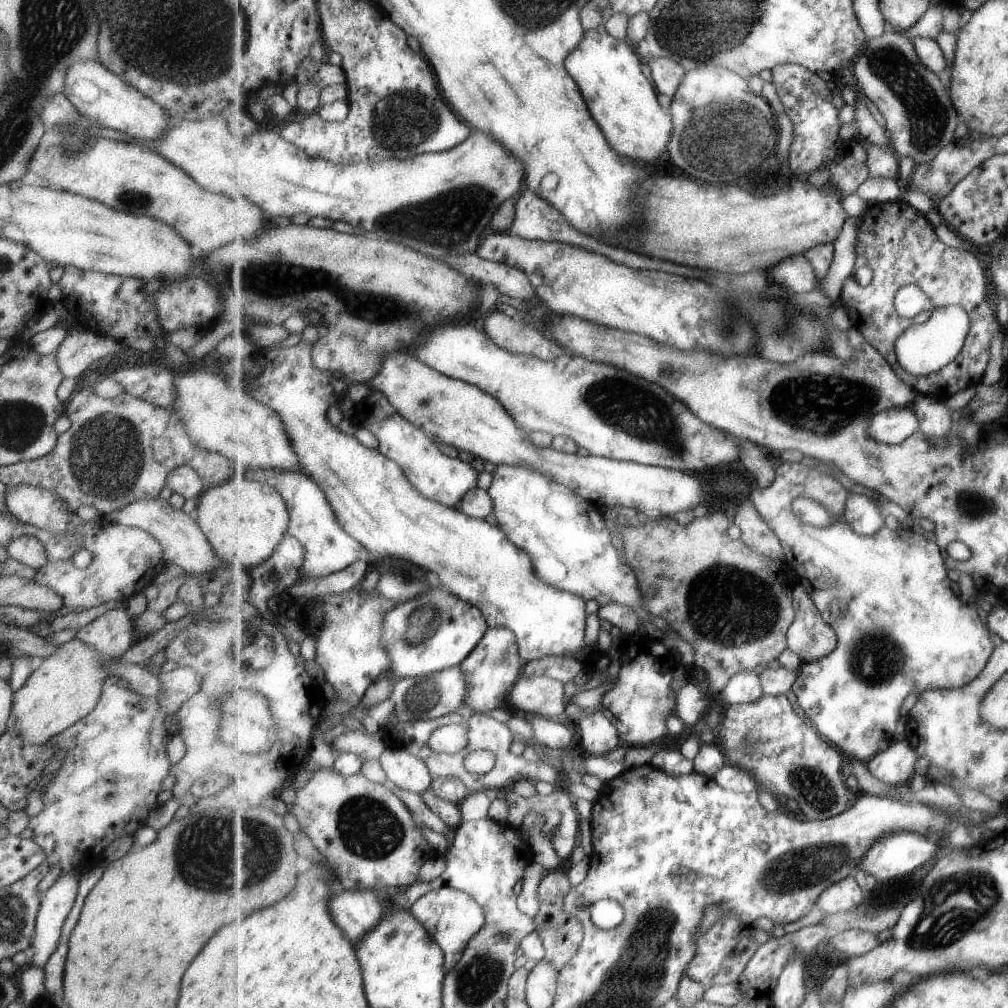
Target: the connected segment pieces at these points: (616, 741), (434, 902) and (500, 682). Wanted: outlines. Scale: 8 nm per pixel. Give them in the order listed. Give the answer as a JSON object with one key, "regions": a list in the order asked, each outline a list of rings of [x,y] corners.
{"regions":[[[[601,709],[583,715],[579,726],[580,740],[587,754],[601,757],[623,745],[618,728]]],[[[441,887],[424,894],[415,902],[411,910],[444,950],[448,972],[459,964],[464,950],[468,947],[468,942],[486,925],[484,908],[476,898],[453,887]]],[[[489,627],[480,644],[461,664],[470,688],[464,704],[477,715],[486,714],[493,708],[504,707],[511,689],[525,671],[525,663],[520,655],[518,636],[515,632],[505,627]]]]}

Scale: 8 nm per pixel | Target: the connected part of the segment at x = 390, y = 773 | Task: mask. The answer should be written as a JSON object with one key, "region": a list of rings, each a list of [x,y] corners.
{"region":[[[384,749],[379,761],[390,788],[399,787],[421,795],[432,786],[433,776],[427,763],[408,750]]]}

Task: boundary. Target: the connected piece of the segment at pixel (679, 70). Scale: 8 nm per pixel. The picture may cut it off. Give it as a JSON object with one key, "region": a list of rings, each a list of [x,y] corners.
{"region":[[[667,57],[652,58],[649,65],[652,70],[650,77],[658,92],[673,97],[688,70]]]}

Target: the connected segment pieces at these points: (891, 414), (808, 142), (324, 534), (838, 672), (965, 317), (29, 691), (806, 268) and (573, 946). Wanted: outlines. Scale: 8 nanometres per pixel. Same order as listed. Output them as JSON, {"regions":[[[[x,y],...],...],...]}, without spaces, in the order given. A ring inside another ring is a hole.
{"regions":[[[[911,405],[893,407],[875,414],[871,419],[868,433],[876,440],[888,445],[905,442],[920,430],[920,422]]],[[[800,64],[774,66],[771,70],[775,84],[783,104],[787,106],[787,114],[793,124],[793,141],[791,146],[791,168],[793,175],[810,174],[817,169],[827,168],[831,174],[833,189],[842,194],[842,198],[855,193],[855,190],[870,176],[868,167],[868,144],[863,137],[847,141],[841,138],[843,125],[839,124],[837,114],[845,100],[841,96],[842,85],[827,82],[812,70]]],[[[249,467],[245,468],[243,474],[235,473],[231,478],[267,483],[283,495],[290,512],[288,533],[297,537],[305,547],[304,565],[300,570],[302,578],[299,582],[307,577],[324,577],[339,572],[357,561],[371,563],[371,560],[375,560],[368,548],[365,548],[361,542],[349,536],[349,533],[344,530],[325,491],[307,474]]],[[[787,462],[787,464],[778,466],[776,468],[776,473],[775,482],[766,489],[753,489],[749,493],[750,499],[758,508],[759,514],[768,522],[771,530],[774,530],[774,533],[779,537],[783,545],[783,554],[785,554],[785,559],[787,560],[786,567],[798,577],[799,582],[810,588],[812,599],[816,602],[823,618],[833,626],[838,634],[837,648],[829,656],[821,660],[808,663],[804,662],[802,664],[802,667],[797,672],[798,677],[793,685],[792,692],[797,698],[797,706],[801,712],[812,720],[816,729],[829,740],[829,742],[833,743],[847,757],[868,762],[877,754],[879,742],[881,742],[881,740],[886,740],[889,743],[896,740],[895,733],[901,718],[901,706],[903,706],[903,702],[905,702],[905,698],[907,698],[909,694],[918,694],[919,696],[921,693],[928,690],[959,688],[968,685],[983,672],[983,669],[988,665],[996,649],[993,640],[989,638],[990,628],[988,625],[983,624],[983,620],[981,620],[981,616],[979,616],[979,612],[977,612],[977,606],[968,602],[961,595],[957,583],[949,578],[949,568],[946,565],[948,558],[943,556],[943,552],[941,552],[942,548],[936,541],[931,542],[926,539],[917,540],[917,538],[911,538],[905,530],[900,528],[891,530],[891,528],[888,528],[886,525],[874,535],[861,535],[852,528],[844,516],[846,501],[852,489],[849,484],[837,481],[834,477],[822,474],[819,470],[814,470],[810,467],[810,462],[793,464]],[[797,497],[817,499],[835,515],[838,515],[839,518],[829,526],[819,527],[814,524],[807,524],[795,514],[793,501]]],[[[949,305],[933,309],[929,321],[909,328],[899,341],[896,351],[901,366],[914,375],[930,375],[951,364],[961,354],[970,333],[970,314],[963,305]]],[[[77,638],[58,646],[52,655],[38,660],[23,686],[12,694],[10,725],[15,726],[22,742],[45,745],[62,730],[93,710],[103,681],[107,678],[101,653]]],[[[804,254],[788,256],[770,270],[768,277],[781,288],[791,289],[799,294],[815,291],[818,286],[815,269]]],[[[557,869],[556,871],[548,871],[538,888],[540,911],[534,916],[537,923],[536,931],[544,940],[545,959],[558,971],[575,956],[581,946],[581,941],[584,939],[584,924],[564,909],[566,896],[571,892],[572,887],[573,884],[567,875],[566,869]]]]}

